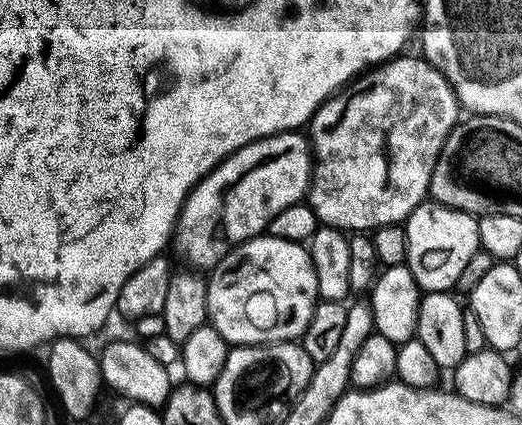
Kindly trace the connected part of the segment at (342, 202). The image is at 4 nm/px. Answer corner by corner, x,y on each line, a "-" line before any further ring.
407,56
393,57
390,61
383,62
382,65
374,66
366,74
366,77
368,77
364,85
355,83
350,86
350,89
352,88
352,97
343,97
344,95
328,97
323,107
315,112
315,116
309,122
309,130
311,129
311,133
309,132
309,144
313,150
313,168
311,171
311,187
307,190
305,201
306,204
311,206
312,211
319,216
320,222
324,225
332,225
334,229
344,231
374,231
383,229
387,225
398,225
406,222
412,211
418,205
424,204
425,198
428,196
431,188
433,167
441,155
441,147
445,143
445,139
461,120
461,106
451,84
441,75
441,71
437,71
437,67
433,67
422,56

